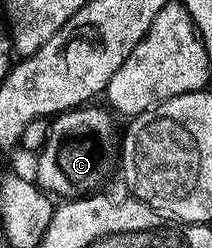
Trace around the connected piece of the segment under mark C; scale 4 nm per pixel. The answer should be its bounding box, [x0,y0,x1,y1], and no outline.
[35,103,123,199]

